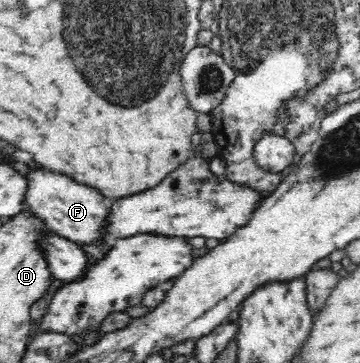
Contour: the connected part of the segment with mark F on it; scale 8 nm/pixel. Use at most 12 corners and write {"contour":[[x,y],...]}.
{"contour":[[37,166],[25,208],[80,245],[111,242],[113,202]]}

